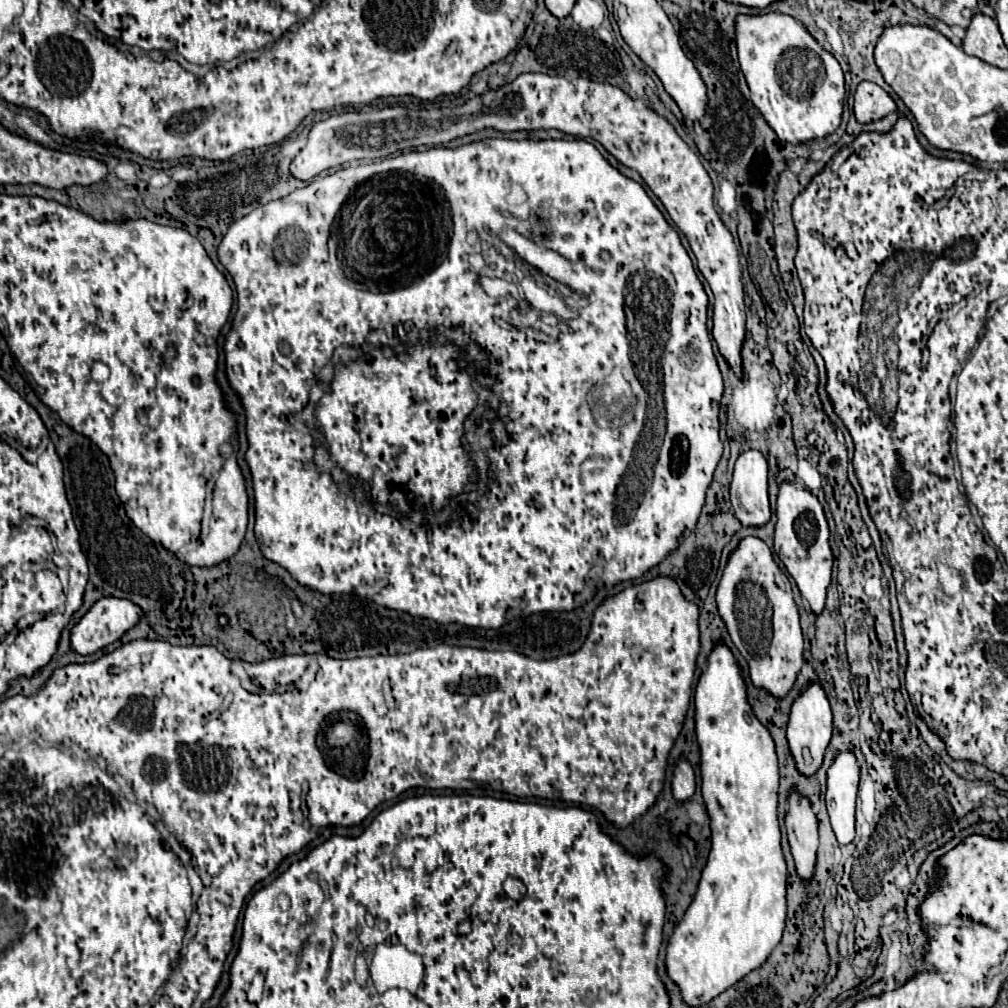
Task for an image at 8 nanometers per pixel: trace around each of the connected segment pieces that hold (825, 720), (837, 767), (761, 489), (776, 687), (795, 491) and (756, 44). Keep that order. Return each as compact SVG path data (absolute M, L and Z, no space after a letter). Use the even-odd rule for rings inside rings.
M810 681L800 691L800 697L794 699L794 705L790 709L790 719L788 719L788 743L790 743L790 751L796 759L796 765L798 765L800 773L812 775L820 767L820 763L824 759L826 745L830 743L830 737L832 737L830 703L826 699L824 689L816 681Z
M850 749L840 751L826 773L826 807L840 845L854 839L854 803L858 793L860 765Z
M748 449L736 459L730 501L742 525L764 525L770 519L768 463L760 451Z
M752 535L744 537L728 555L718 583L716 603L734 645L748 661L752 683L768 689L774 697L784 697L802 667L804 641L790 579L782 573L770 547L762 539Z
M782 481L776 503L774 549L814 613L820 613L824 609L826 589L830 585L834 555L828 539L830 539L830 529L820 501L808 489L796 487L792 481Z
M766 13L756 17L740 15L736 19L736 43L738 43L740 69L750 87L752 103L764 115L766 123L774 129L780 141L804 143L814 139L816 135L826 135L838 129L846 95L842 69L838 61L806 31L802 23L782 13Z

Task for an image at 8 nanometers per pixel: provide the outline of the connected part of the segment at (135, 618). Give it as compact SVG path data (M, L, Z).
M116 597L98 599L86 611L86 615L72 627L72 631L70 631L70 649L78 655L92 655L98 649L118 641L124 633L128 633L140 621L140 615L144 615L144 611L140 611L140 607L136 607L136 603L132 603L130 599L116 599Z

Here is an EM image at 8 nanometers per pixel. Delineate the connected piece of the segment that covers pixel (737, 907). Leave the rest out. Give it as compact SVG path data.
M716 641L714 649L708 653L708 667L706 671L700 675L698 685L696 685L696 693L694 693L694 719L696 719L696 739L700 745L700 775L702 775L702 795L706 801L706 809L708 815L712 819L712 851L708 855L708 863L706 869L702 871L702 879L698 885L698 891L688 907L688 911L684 913L684 919L676 925L674 933L668 939L668 947L666 947L666 973L668 977L680 987L682 999L684 1003L688 1003L690 1007L702 1007L706 1003L710 1003L714 997L718 997L722 991L726 991L728 987L732 987L736 981L740 981L744 975L748 975L750 971L754 971L756 967L760 967L768 955L772 953L772 949L780 943L782 931L784 931L784 919L786 919L786 863L784 863L784 855L782 855L782 847L780 847L780 825L776 819L776 809L778 809L778 761L776 761L776 753L774 753L774 741L768 733L768 729L756 719L752 705L748 703L748 693L746 693L746 681L742 677L742 669L734 657L734 653L730 651L730 647L724 641Z

